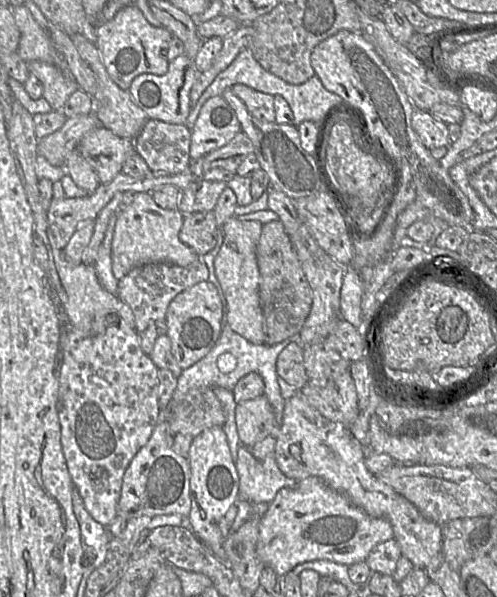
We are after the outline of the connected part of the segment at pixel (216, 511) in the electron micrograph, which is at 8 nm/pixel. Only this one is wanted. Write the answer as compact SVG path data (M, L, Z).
M215 426L197 435L190 445L186 458L190 466L189 491L191 501L186 522L216 559L221 560L222 564L228 564L222 549L224 536L220 531L219 522L238 499L239 476L223 428Z

